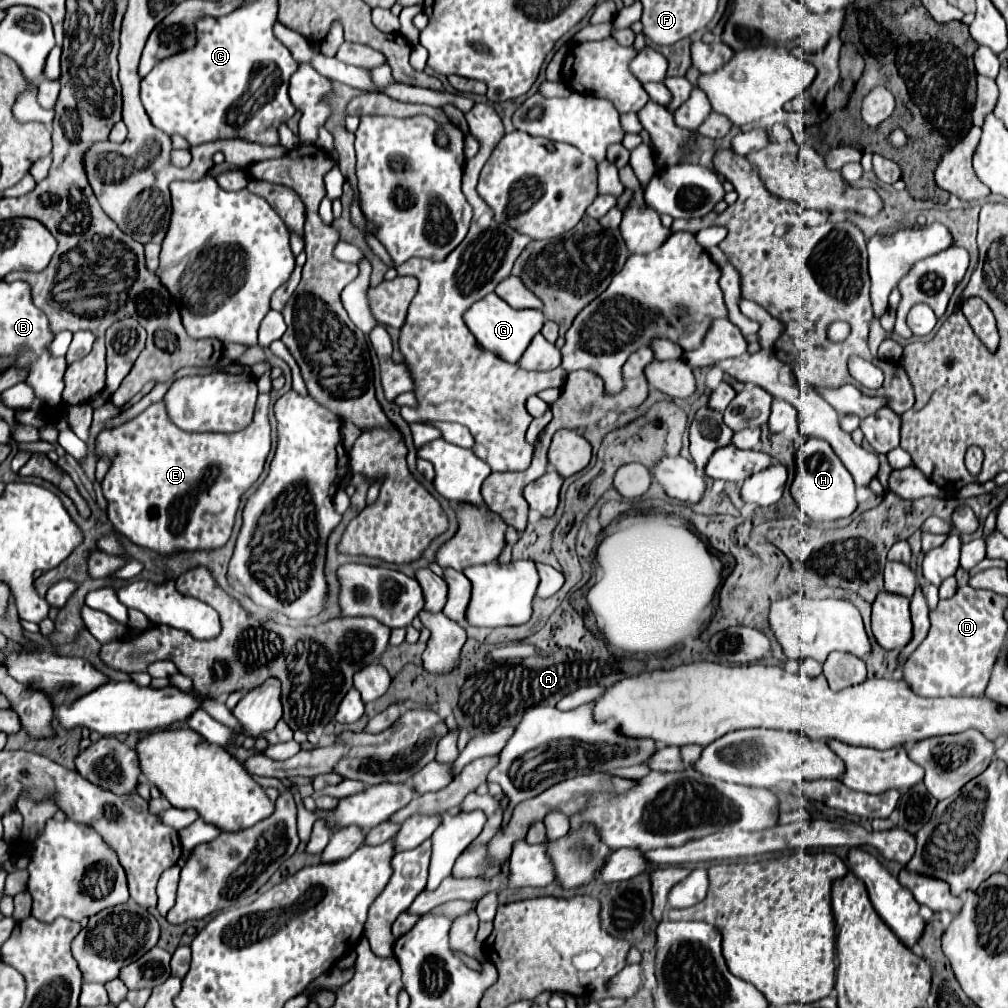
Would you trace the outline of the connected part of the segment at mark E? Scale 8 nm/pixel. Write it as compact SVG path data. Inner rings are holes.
M261 393L253 423L237 433L185 433L163 413L163 401L153 403L135 419L121 427L107 429L97 439L101 457L111 457L113 465L103 479L103 495L109 501L109 521L131 543L159 555L179 555L191 551L213 551L223 547L233 531L241 495L259 479L271 451L269 393Z

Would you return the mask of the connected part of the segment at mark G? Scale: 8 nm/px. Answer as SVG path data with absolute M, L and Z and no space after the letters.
M487 295L481 301L477 301L467 313L465 313L465 323L469 325L469 329L473 331L475 339L491 353L495 353L497 357L501 357L507 363L517 363L519 357L523 355L523 351L527 349L527 345L531 343L531 339L543 329L545 325L545 317L543 311L539 309L513 309L509 307L499 295Z

